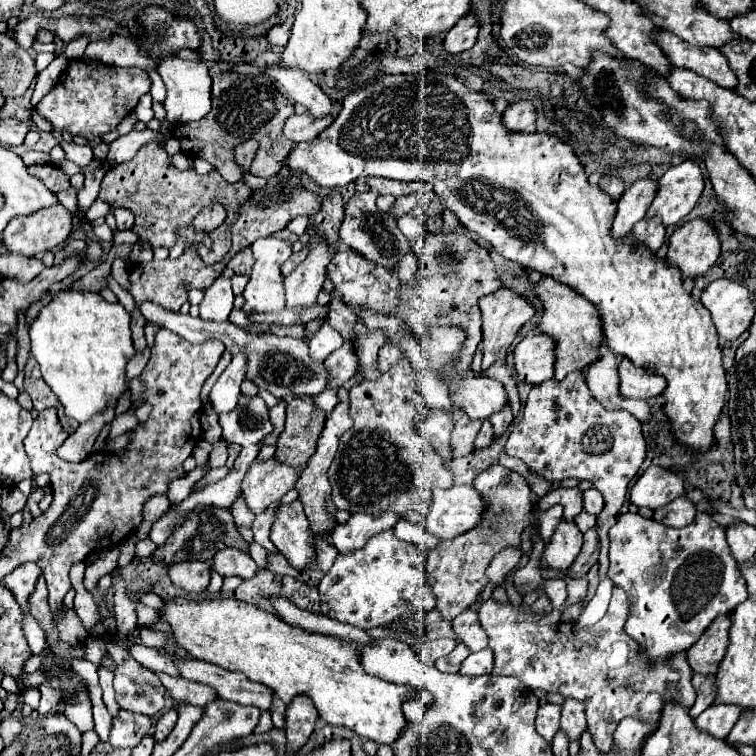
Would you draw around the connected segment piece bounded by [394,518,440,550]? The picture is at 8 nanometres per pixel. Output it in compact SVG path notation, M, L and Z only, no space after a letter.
M406 518L400 520L398 526L394 526L394 534L400 540L408 540L408 542L414 542L414 544L422 544L422 546L426 546L426 550L432 550L432 548L436 548L440 544L440 538L432 536L428 530L418 528L416 524L412 524Z

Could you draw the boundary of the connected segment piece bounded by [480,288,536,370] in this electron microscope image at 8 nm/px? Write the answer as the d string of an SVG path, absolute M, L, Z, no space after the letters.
M498 288L492 294L486 294L480 298L480 310L482 310L482 342L484 342L484 360L482 370L488 370L496 360L504 358L510 344L514 342L518 330L534 316L534 306L526 302L524 296L510 288Z

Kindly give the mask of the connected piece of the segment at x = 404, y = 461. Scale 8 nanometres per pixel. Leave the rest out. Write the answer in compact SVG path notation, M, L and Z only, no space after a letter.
M402 354L400 360L388 372L380 374L380 378L364 380L362 384L348 390L350 418L354 424L340 436L340 448L328 470L328 480L332 486L332 502L338 510L346 510L350 514L356 512L374 514L386 510L392 510L396 514L408 514L408 512L428 514L428 508L432 504L432 490L436 486L438 488L454 486L452 472L448 470L448 466L444 466L442 458L418 430L420 418L428 412L426 400L418 390L420 382L406 354Z

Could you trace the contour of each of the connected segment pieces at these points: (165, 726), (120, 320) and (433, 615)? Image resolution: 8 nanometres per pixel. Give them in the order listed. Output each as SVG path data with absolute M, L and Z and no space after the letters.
M170 708L170 710L162 712L162 714L160 714L160 718L158 718L158 722L156 722L154 738L156 738L156 740L164 740L164 738L172 732L172 728L174 728L176 720L178 720L178 714L176 714L176 710L174 710L174 708Z
M62 290L30 324L30 352L40 364L42 378L60 398L68 418L88 422L126 390L124 366L132 356L130 314L120 302L106 302L98 292Z
M432 610L426 614L424 618L424 626L426 626L426 632L424 632L424 638L426 640L432 640L432 638L454 638L458 642L458 636L454 634L452 630L452 622L446 622L438 610Z

